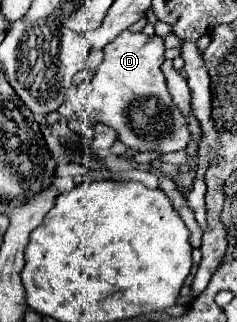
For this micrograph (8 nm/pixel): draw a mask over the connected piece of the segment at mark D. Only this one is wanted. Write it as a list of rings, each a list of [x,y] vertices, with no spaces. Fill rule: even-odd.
[[[124,30],[104,48],[102,64],[96,68],[90,88],[82,100],[82,110],[90,120],[114,128],[120,142],[136,152],[180,152],[190,142],[186,116],[170,98],[166,78],[160,70],[162,62],[164,40],[160,36]]]

